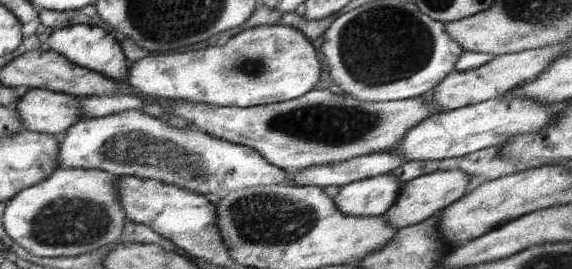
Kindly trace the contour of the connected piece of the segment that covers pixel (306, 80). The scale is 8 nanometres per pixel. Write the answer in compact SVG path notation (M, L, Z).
M280 24L264 25L248 28L232 36L224 46L210 46L196 52L182 52L182 54L168 54L156 56L150 54L134 61L128 67L128 77L122 81L137 94L127 95L117 92L111 95L84 95L80 97L80 108L85 118L103 117L117 111L142 109L146 105L146 98L168 98L172 100L190 100L190 102L208 103L226 107L255 107L261 104L272 104L298 98L316 86L320 79L320 71L324 69L311 40L292 26Z

